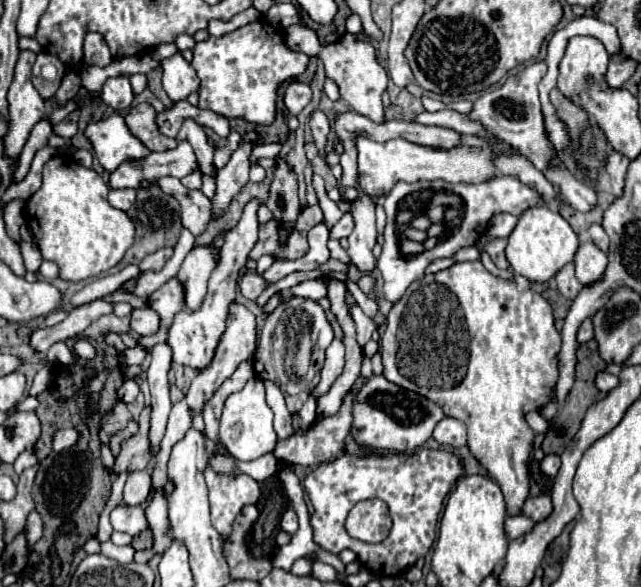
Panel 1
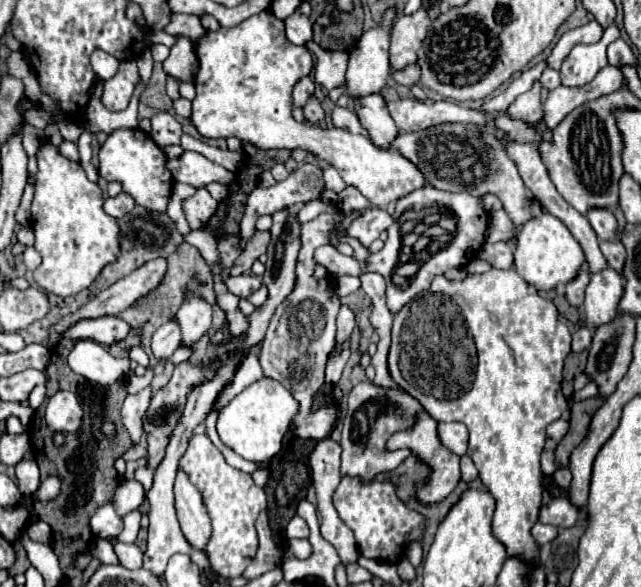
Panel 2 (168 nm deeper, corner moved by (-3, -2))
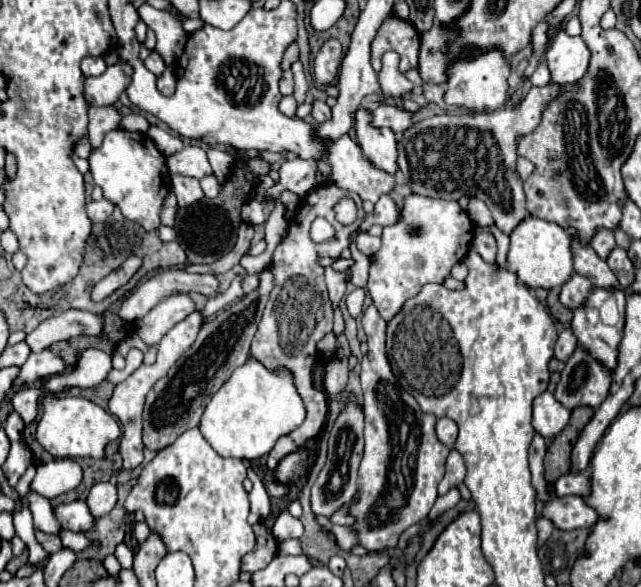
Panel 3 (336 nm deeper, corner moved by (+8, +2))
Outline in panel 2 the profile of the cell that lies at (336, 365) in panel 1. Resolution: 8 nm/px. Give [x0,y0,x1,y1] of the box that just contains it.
[337,304,355,346]

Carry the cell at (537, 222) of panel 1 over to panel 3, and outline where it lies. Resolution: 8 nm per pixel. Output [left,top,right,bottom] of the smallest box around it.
[506,216,572,290]

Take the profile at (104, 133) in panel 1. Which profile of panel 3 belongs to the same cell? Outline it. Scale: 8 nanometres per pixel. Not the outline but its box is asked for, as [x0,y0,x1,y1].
[88,128,170,230]

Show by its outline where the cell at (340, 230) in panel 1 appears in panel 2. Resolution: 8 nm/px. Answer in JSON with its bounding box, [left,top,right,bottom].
[349,208,393,248]

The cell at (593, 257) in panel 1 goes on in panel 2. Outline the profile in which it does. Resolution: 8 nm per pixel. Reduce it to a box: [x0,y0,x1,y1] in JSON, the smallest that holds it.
[585,268,623,328]

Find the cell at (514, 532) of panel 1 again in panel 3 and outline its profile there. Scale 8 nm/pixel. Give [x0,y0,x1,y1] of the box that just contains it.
[536,518,554,546]

